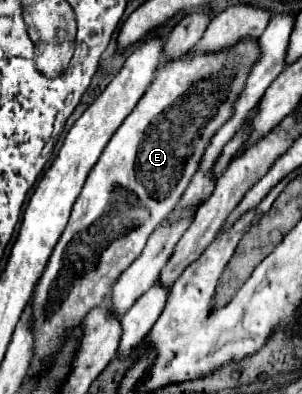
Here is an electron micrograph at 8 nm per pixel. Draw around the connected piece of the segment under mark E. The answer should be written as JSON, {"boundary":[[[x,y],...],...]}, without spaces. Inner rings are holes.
{"boundary":[[[246,37],[246,39],[240,39],[236,45],[226,47],[226,49],[222,49],[222,51],[192,53],[192,49],[190,49],[190,51],[182,53],[180,57],[176,57],[176,59],[172,59],[172,61],[160,65],[160,69],[156,71],[156,77],[154,77],[152,85],[148,87],[148,91],[144,93],[144,97],[138,101],[136,109],[134,109],[134,111],[124,119],[124,125],[122,125],[122,127],[112,135],[112,141],[106,145],[106,149],[104,149],[104,153],[100,155],[98,163],[96,163],[94,169],[90,171],[90,175],[88,175],[88,179],[86,179],[86,185],[84,185],[80,197],[76,199],[76,203],[74,203],[74,207],[72,207],[70,221],[68,221],[68,225],[66,225],[66,229],[64,229],[60,241],[56,243],[56,247],[54,247],[54,251],[52,251],[52,255],[50,255],[50,261],[48,261],[48,265],[46,265],[46,269],[44,269],[44,273],[42,273],[42,277],[40,277],[40,281],[38,281],[38,289],[34,291],[36,359],[32,359],[32,371],[34,371],[32,375],[38,377],[38,373],[40,373],[44,367],[48,367],[48,361],[50,361],[50,357],[56,353],[56,349],[60,347],[60,341],[64,341],[66,331],[68,331],[72,325],[78,325],[80,319],[84,319],[84,315],[86,315],[90,309],[94,309],[96,305],[100,305],[100,301],[104,301],[104,297],[108,297],[112,279],[116,279],[124,269],[128,269],[128,267],[136,261],[136,257],[142,253],[142,249],[144,249],[144,245],[146,245],[150,233],[152,233],[152,231],[154,231],[154,229],[156,229],[156,227],[158,227],[158,225],[160,225],[160,223],[170,215],[170,211],[178,205],[178,201],[180,201],[180,197],[184,195],[188,183],[192,181],[194,173],[198,171],[200,159],[202,159],[206,147],[210,145],[212,137],[214,137],[216,131],[218,131],[218,129],[220,129],[220,127],[222,127],[222,125],[224,125],[224,123],[234,115],[234,105],[236,105],[238,97],[242,95],[244,85],[246,85],[246,79],[248,79],[248,73],[252,71],[252,67],[256,65],[258,59],[260,59],[260,45],[258,45],[258,39],[254,39],[254,37]]]}

